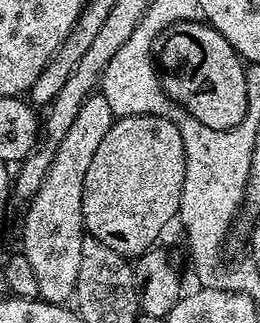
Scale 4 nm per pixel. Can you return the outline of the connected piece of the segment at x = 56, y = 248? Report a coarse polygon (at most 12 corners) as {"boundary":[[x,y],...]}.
{"boundary":[[82,103],[24,215],[22,252],[52,305],[76,295],[86,167],[114,118]]}

